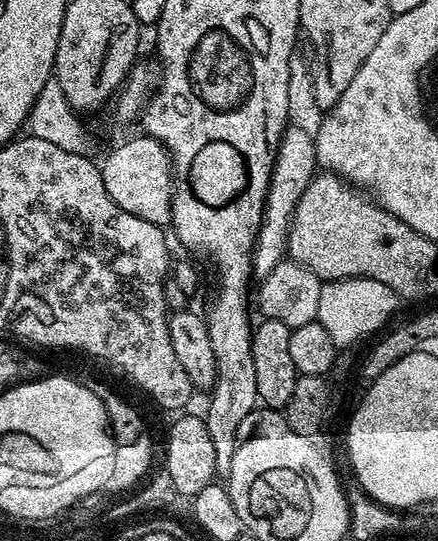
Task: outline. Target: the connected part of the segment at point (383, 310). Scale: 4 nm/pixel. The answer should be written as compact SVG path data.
M349 277L343 281L325 282L320 291L320 311L318 321L332 335L332 343L336 347L350 347L353 341L366 337L369 333L377 334L382 324L400 305L399 298L384 283L367 277Z

